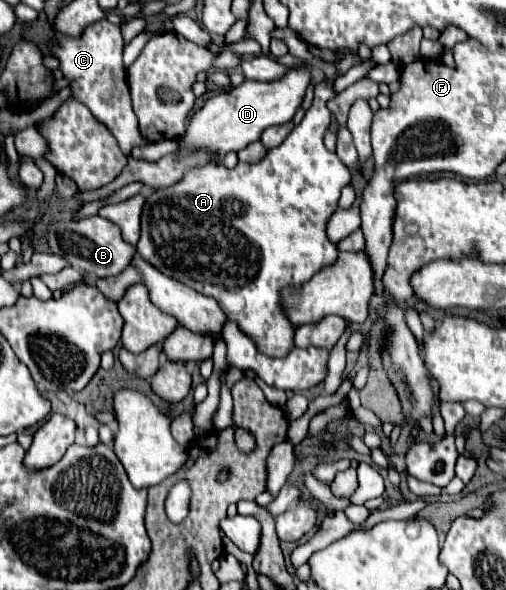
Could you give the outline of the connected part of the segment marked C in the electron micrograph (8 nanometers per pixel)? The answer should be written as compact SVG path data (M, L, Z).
M102 19L96 25L88 25L80 37L62 37L56 35L56 45L52 53L60 59L60 69L64 77L70 79L72 95L80 99L98 121L102 121L112 135L116 137L120 149L130 155L134 145L146 145L148 141L138 131L138 121L130 105L128 85L126 85L126 67L122 63L122 35L120 27Z

